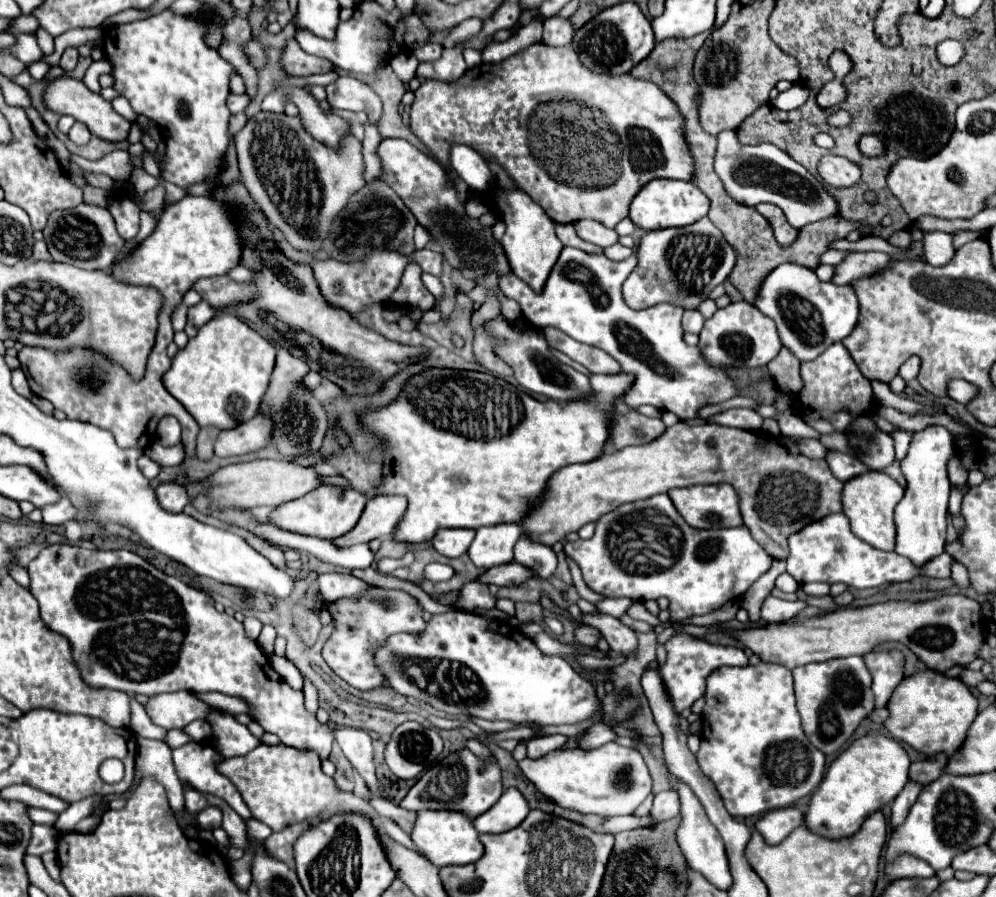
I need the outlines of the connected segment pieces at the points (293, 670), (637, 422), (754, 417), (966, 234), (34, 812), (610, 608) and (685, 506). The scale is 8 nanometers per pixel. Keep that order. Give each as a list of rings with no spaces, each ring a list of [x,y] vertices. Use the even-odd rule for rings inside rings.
[[[272,655],[270,657],[270,664],[284,681],[288,681],[289,685],[295,689],[302,689],[303,677],[299,670],[285,657]]]
[[[630,410],[626,416],[616,416],[612,424],[612,442],[616,450],[634,444],[648,444],[664,432],[664,422],[660,418],[648,418]]]
[[[731,408],[710,418],[710,422],[718,422],[722,426],[734,426],[744,430],[760,430],[762,416],[749,408]]]
[[[960,230],[960,232],[952,232],[952,238],[954,238],[954,248],[958,250],[964,242],[970,242],[970,240],[976,240],[980,238],[980,232],[972,232],[972,230]]]
[[[30,808],[28,814],[30,814],[28,818],[30,818],[34,824],[54,824],[56,818],[58,818],[58,814],[54,814],[54,812],[50,812],[50,810],[40,810],[40,808]]]
[[[604,598],[604,600],[600,600],[600,602],[596,604],[596,608],[598,608],[600,612],[608,612],[608,614],[620,618],[620,616],[628,610],[630,604],[632,604],[632,600],[624,600],[624,598]]]
[[[698,484],[668,492],[680,516],[692,528],[730,528],[740,526],[738,496],[730,484]]]

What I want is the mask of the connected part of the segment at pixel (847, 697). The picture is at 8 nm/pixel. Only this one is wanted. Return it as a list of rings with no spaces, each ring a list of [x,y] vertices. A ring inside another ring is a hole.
[[[860,656],[836,658],[820,664],[806,664],[792,670],[796,688],[796,708],[802,718],[802,730],[810,744],[820,752],[836,754],[850,740],[858,724],[874,710],[870,676]]]

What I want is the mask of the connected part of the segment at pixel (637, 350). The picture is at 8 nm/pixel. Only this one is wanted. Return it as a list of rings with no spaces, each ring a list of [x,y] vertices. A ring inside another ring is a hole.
[[[564,248],[540,294],[526,288],[514,274],[504,276],[500,288],[520,304],[524,318],[532,326],[556,326],[570,338],[610,354],[624,372],[634,376],[634,384],[624,396],[624,402],[632,408],[650,404],[674,412],[680,420],[688,420],[698,418],[698,410],[704,406],[738,396],[736,382],[722,368],[708,364],[700,348],[684,342],[684,308],[662,302],[648,310],[630,310],[624,304],[620,288],[636,264],[634,254],[622,262],[614,262],[604,254],[598,256],[578,248]]]

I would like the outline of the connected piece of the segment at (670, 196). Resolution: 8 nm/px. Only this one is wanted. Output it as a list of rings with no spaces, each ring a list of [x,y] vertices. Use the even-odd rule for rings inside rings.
[[[652,180],[640,188],[630,204],[630,220],[642,230],[660,230],[672,226],[688,226],[704,218],[710,210],[710,200],[692,182],[682,180]]]

